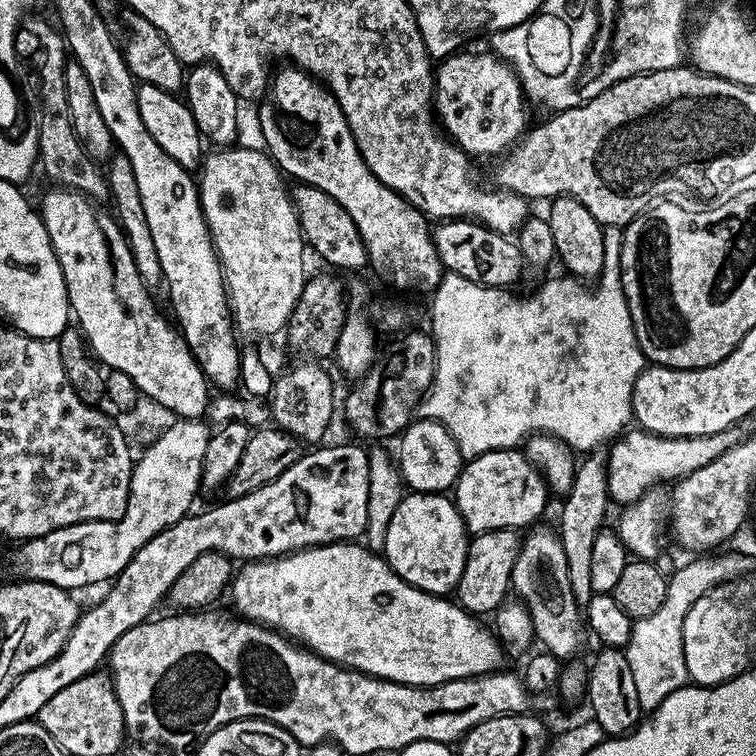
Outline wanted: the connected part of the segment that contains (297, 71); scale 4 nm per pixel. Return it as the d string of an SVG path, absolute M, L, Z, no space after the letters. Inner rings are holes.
M284 67L288 68L282 69L277 76L275 73L274 83L258 104L260 136L264 139L263 147L268 155L285 177L293 176L293 181L308 184L330 194L330 198L334 198L334 202L338 202L338 206L342 206L342 210L350 214L368 251L370 268L373 268L386 283L393 284L396 288L405 288L408 292L431 293L440 284L442 265L438 258L438 250L432 241L429 217L402 199L393 188L386 187L368 169L338 102L323 83L298 67Z

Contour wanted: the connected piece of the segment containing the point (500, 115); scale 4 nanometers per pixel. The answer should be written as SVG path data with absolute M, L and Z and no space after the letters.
M488 50L464 51L441 59L435 69L434 112L442 128L444 123L448 139L469 157L496 158L507 152L529 127L529 105L519 77L507 61Z

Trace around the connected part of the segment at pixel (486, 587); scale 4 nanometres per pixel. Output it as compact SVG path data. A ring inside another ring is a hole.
M499 528L493 532L477 532L468 541L466 566L462 578L454 589L455 599L460 607L473 614L495 613L505 603L512 583L512 571L516 561L516 551L520 548L522 536L517 529Z

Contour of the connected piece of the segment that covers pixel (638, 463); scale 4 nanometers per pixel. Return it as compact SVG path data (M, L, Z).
M731 427L709 436L658 436L641 428L627 429L611 443L612 448L606 456L609 499L613 503L620 502L622 506L630 505L660 479L674 480L706 466L726 449L740 443L742 436L736 431Z

